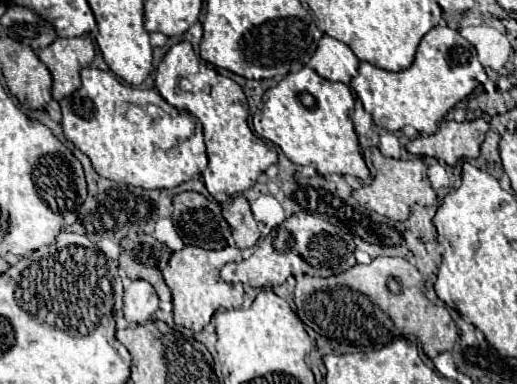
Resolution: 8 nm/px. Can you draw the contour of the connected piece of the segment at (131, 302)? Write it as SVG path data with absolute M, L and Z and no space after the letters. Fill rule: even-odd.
M134 280L124 292L124 318L142 324L158 310L158 294L146 280Z

